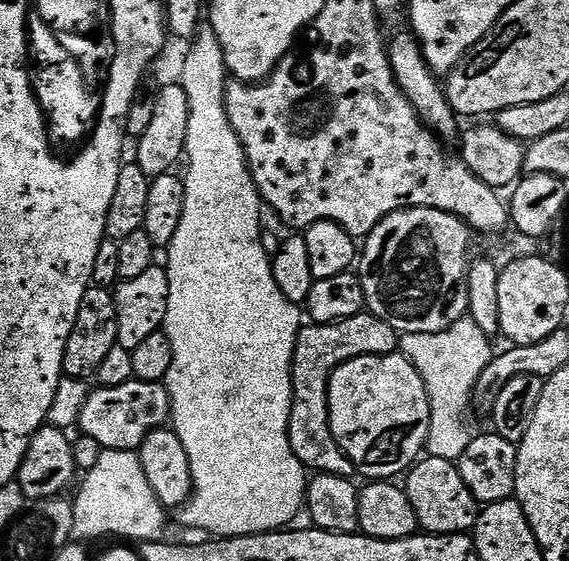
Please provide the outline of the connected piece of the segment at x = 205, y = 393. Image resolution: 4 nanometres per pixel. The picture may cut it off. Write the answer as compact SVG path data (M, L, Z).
M207 21L201 22L199 31L196 32L187 47L188 52L184 55L184 68L180 71L178 82L186 89L186 97L190 101L190 125L184 146L186 160L188 159L188 172L183 172L182 175L184 180L182 221L178 221L178 233L174 233L172 244L166 248L170 301L162 328L170 341L170 349L174 349L174 361L170 365L170 373L166 380L168 396L172 402L170 427L182 441L182 449L186 449L186 457L190 457L190 473L192 474L192 495L188 502L179 508L178 515L186 526L197 527L198 530L205 531L208 534L205 536L238 539L241 535L267 535L287 528L291 524L288 522L299 511L301 514L306 507L306 492L310 479L306 474L306 468L300 464L298 457L294 457L294 449L290 449L288 440L288 422L292 408L292 358L296 348L296 338L302 326L302 320L300 320L302 311L297 304L286 301L286 297L282 297L282 289L278 289L278 285L274 282L270 251L264 248L264 243L260 240L262 200L256 191L252 175L248 172L248 154L240 144L240 138L234 133L224 108L226 68L222 45L214 33L212 24Z

